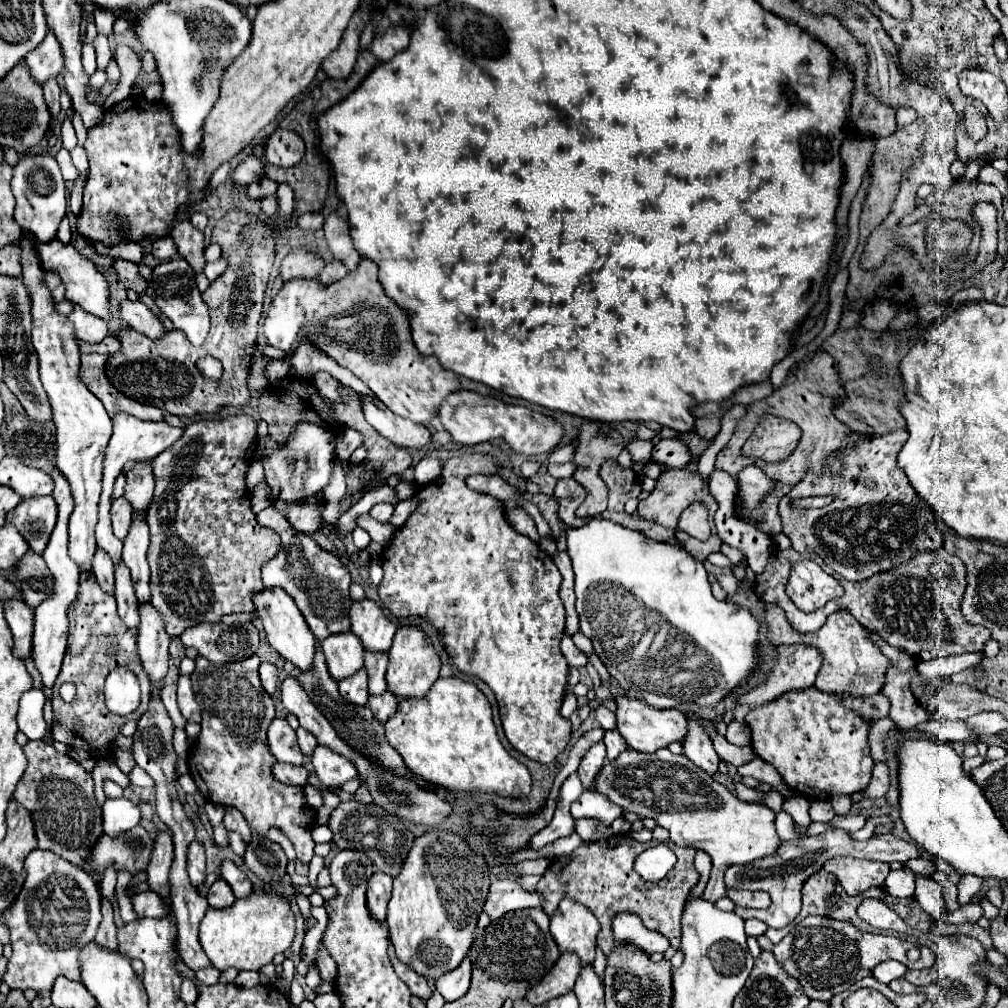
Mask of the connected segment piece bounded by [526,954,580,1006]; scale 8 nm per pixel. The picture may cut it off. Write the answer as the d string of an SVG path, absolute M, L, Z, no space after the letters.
M560 954L552 970L542 978L542 982L538 982L538 986L532 986L526 992L526 998L534 1006L540 1006L560 994L566 994L574 988L578 972L580 972L578 954Z

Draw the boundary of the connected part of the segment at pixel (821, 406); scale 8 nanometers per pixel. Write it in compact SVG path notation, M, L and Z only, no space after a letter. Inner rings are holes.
M818 352L818 354L812 354L810 362L802 364L802 368L796 374L788 376L786 382L778 390L774 390L768 398L748 406L746 416L742 416L738 420L732 438L718 452L716 464L714 464L716 470L724 470L734 480L738 480L740 470L752 464L752 458L744 458L738 452L740 452L742 444L750 438L760 418L766 416L766 414L772 414L772 416L778 416L778 418L786 418L786 420L798 424L800 430L802 430L802 440L796 446L796 450L792 452L792 456L782 464L764 464L762 460L754 462L754 466L764 470L764 474L770 480L774 480L774 490L772 490L772 494L766 494L766 500L762 500L762 506L756 506L754 510L746 510L742 506L742 502L736 500L734 502L734 510L736 510L736 516L740 520L750 522L752 526L756 526L758 530L762 530L764 534L774 538L776 534L782 532L782 524L780 524L780 516L778 516L778 502L782 500L782 496L786 496L806 474L816 474L816 476L830 474L834 478L840 476L840 472L842 472L842 454L840 452L844 452L844 448L848 448L848 446L854 446L862 438L858 432L850 430L846 424L836 420L836 416L832 414L832 406L838 400L844 400L844 398L846 398L846 392L844 392L842 382L840 382L840 372L838 372L836 360L830 358L824 352ZM834 454L836 454L836 458L828 466L828 458L834 456Z

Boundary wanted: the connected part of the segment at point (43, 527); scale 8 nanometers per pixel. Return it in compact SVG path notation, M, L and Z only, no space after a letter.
M52 496L26 498L10 510L6 520L18 528L34 552L42 554L56 524L56 502Z

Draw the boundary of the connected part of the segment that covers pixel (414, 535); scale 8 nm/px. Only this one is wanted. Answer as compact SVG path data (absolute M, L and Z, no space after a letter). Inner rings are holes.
M484 454L456 456L444 464L442 476L436 484L418 490L416 496L422 504L410 514L406 524L386 546L380 598L396 618L430 618L430 622L442 630L446 652L462 672L468 672L468 660L474 648L474 670L470 670L470 674L482 678L494 690L502 728L512 748L540 764L552 764L566 748L572 734L572 722L560 716L568 682L568 664L560 652L566 620L564 604L558 596L562 576L550 556L544 558L542 550L528 536L518 534L508 524L500 500L466 486L464 478L470 474L498 474L498 466ZM464 639L476 641L466 644Z

